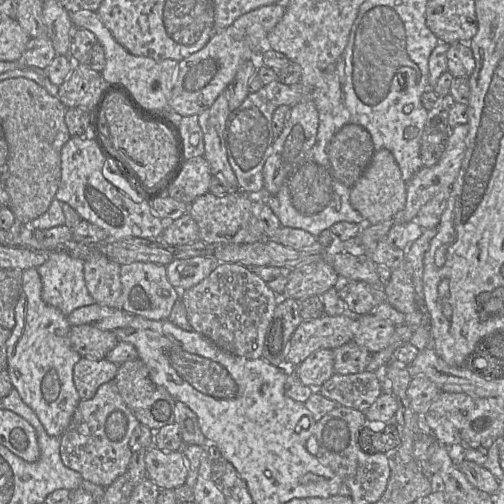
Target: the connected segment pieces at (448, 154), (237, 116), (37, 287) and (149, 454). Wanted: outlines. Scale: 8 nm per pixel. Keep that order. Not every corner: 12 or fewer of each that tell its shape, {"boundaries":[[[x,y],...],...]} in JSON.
{"boundaries":[[[468,123],[454,127],[438,163],[407,182],[394,224],[415,220],[452,188],[465,156]],[[277,80],[229,113],[225,144],[240,191],[256,197],[274,111],[299,89]],[[23,271],[7,340],[13,388],[50,436],[68,427],[82,358],[67,316]],[[150,447],[147,478],[160,489],[186,483],[188,463],[182,451]]]}

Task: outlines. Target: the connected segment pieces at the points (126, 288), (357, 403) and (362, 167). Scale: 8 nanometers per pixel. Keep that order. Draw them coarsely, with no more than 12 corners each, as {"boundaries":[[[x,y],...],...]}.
{"boundaries":[[[120,266],[123,310],[167,320],[180,298],[166,266]],[[334,373],[311,388],[365,412],[382,394],[381,373]],[[343,126],[327,147],[332,175],[352,188],[374,152],[371,136]]]}

